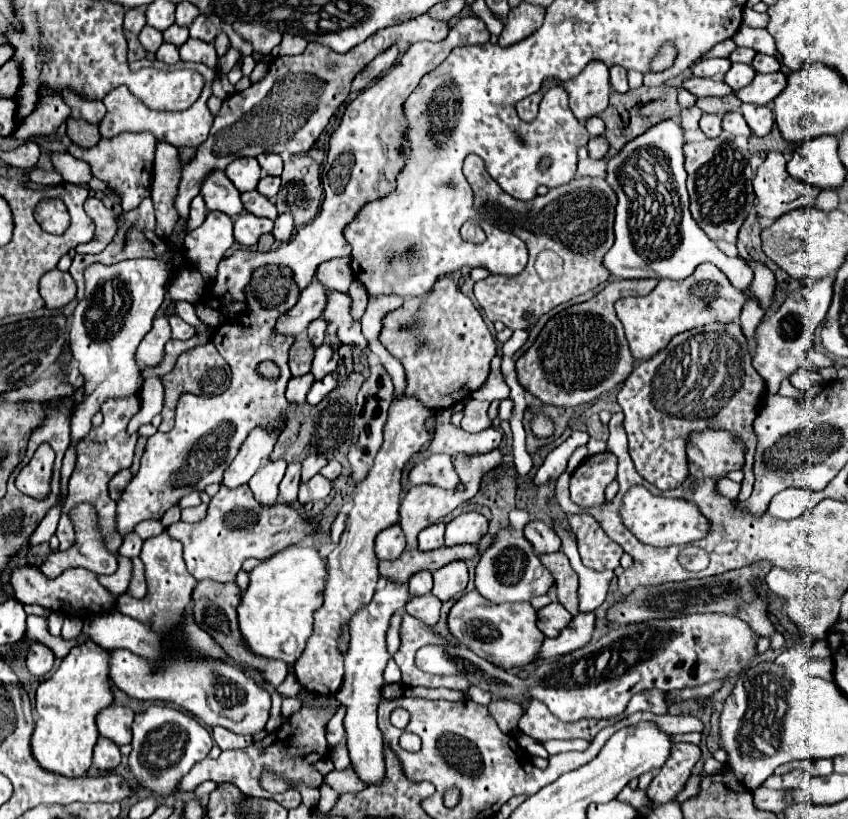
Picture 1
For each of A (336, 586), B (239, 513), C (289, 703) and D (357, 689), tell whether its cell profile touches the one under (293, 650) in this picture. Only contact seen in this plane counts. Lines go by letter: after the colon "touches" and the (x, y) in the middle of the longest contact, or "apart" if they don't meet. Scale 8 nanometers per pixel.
A: touches (314, 612)
B: touches (280, 550)
C: apart
D: apart

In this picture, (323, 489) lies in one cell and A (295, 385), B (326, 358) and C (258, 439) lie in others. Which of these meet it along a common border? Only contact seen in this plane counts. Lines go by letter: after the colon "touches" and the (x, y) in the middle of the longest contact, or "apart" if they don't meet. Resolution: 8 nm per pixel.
A: apart
B: apart
C: apart

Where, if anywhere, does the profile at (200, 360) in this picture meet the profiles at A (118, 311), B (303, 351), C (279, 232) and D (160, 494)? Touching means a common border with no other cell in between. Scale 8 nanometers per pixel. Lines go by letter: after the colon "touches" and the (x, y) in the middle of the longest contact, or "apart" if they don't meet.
A: apart
B: apart
C: apart
D: touches (202, 395)

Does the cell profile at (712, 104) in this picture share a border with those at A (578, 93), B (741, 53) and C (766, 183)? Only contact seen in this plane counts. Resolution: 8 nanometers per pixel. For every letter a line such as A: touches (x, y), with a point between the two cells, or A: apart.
A: apart
B: apart
C: apart

